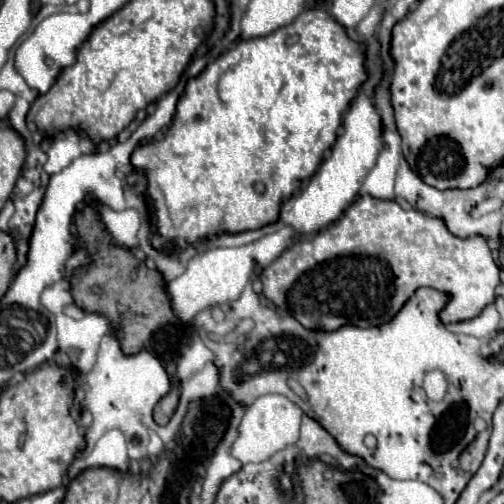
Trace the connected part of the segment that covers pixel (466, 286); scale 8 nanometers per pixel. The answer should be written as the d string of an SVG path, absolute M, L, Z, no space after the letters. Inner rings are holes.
M363 196L341 214L333 228L319 232L313 240L301 240L285 250L269 268L261 272L259 280L263 284L265 298L269 298L277 310L289 312L309 330L331 332L345 324L361 328L385 324L421 286L435 288L449 296L443 312L439 312L439 320L443 320L443 324L469 320L495 300L499 266L495 264L485 238L457 238L439 218L431 218L413 208L401 208L395 200Z

